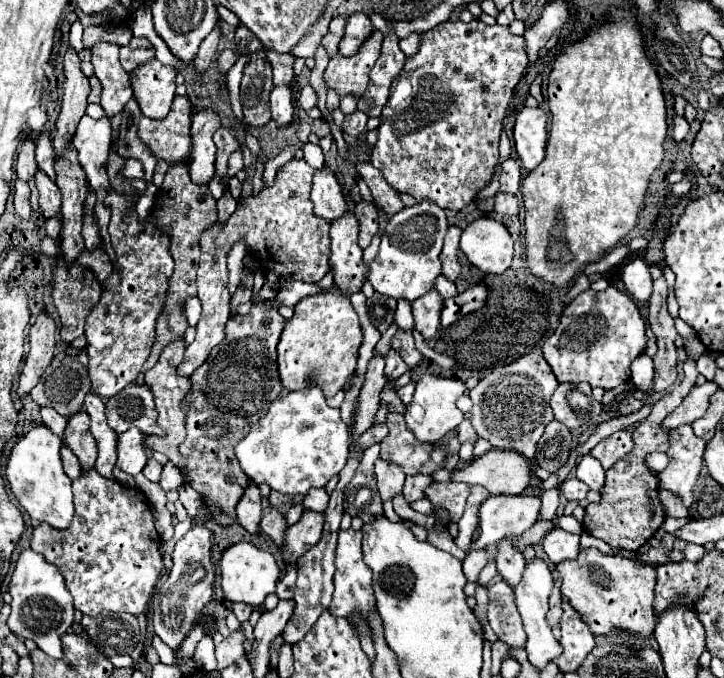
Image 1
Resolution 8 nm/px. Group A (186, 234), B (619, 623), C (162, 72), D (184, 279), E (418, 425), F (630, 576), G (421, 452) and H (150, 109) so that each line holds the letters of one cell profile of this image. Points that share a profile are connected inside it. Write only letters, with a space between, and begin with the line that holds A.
A D
B F
C H
E
G

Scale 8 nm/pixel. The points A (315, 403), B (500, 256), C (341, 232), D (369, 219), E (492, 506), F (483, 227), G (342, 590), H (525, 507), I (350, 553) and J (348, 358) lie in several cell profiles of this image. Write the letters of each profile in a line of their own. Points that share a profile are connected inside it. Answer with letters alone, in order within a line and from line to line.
A
B F
C
D
E H
G I
J

